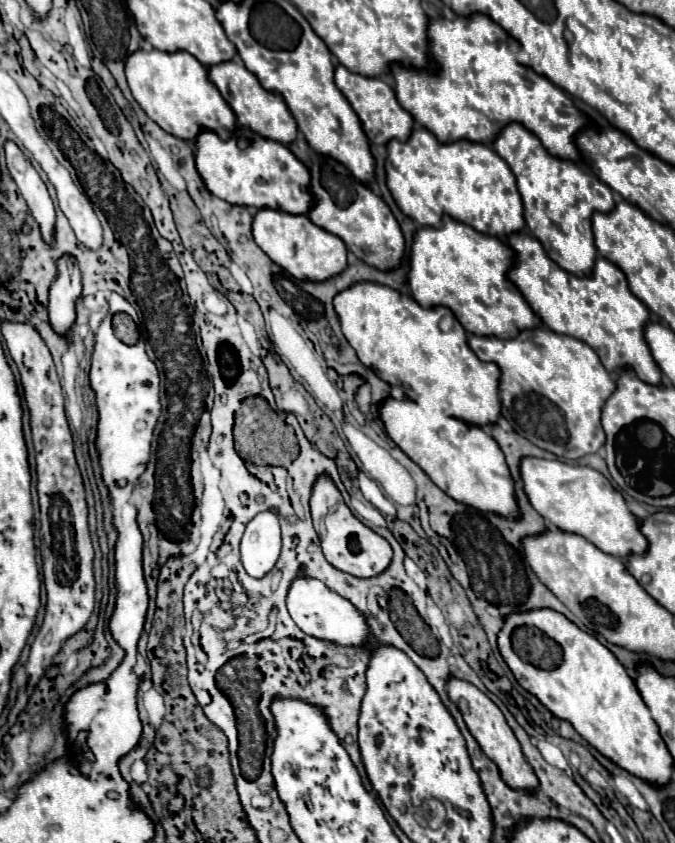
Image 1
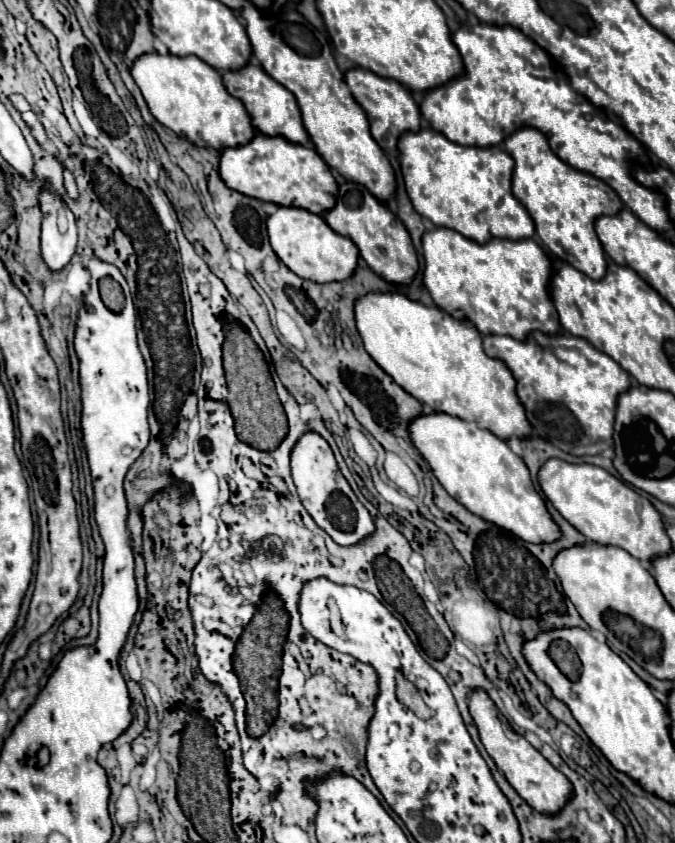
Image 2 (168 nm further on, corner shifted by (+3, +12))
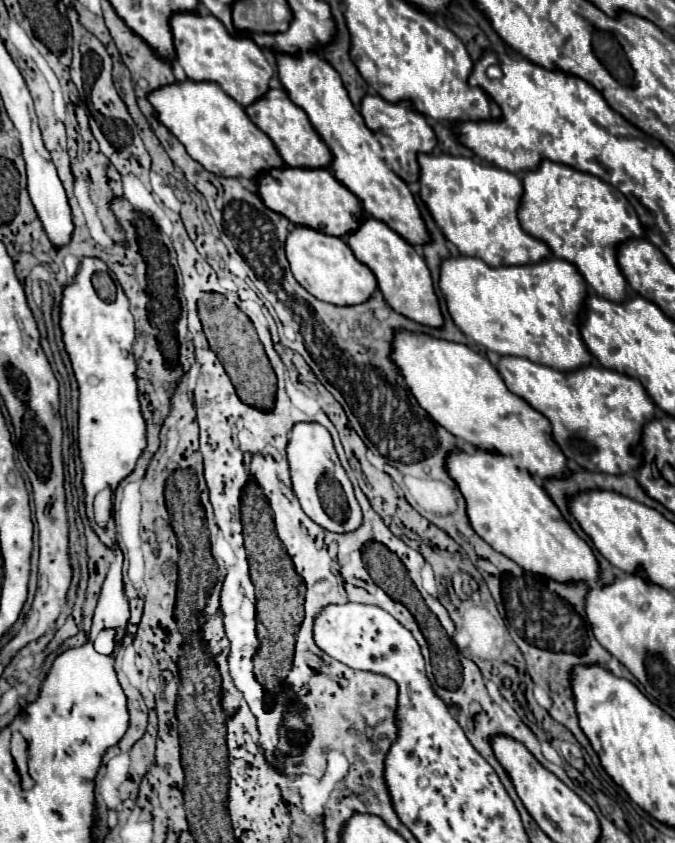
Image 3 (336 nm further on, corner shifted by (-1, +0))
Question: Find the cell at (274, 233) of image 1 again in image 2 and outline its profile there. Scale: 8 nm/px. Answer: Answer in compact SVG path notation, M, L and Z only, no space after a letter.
M280 206L272 216L268 216L266 228L270 244L278 258L304 280L312 280L316 284L340 282L350 278L358 268L360 252L354 246L354 242L350 238L336 234L318 214L312 214L304 208Z

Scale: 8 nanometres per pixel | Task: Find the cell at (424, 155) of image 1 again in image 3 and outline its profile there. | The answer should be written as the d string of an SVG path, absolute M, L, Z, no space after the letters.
M418 154L420 166L420 198L426 204L430 216L442 234L460 250L460 254L470 254L482 258L488 266L516 266L518 262L538 262L538 258L548 258L550 248L522 230L516 210L522 196L522 180L502 168L482 164L466 156L450 154Z

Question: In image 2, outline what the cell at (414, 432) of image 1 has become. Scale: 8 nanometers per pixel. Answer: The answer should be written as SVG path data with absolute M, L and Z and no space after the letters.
M448 414L416 418L410 424L410 436L414 446L430 464L438 482L466 510L524 542L542 544L562 538L562 532L552 520L546 502L530 480L524 460L516 456L504 440Z

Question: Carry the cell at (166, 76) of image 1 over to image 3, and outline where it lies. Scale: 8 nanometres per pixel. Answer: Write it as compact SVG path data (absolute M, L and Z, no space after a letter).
M174 82L148 94L158 120L184 144L186 152L206 170L218 176L256 178L260 170L282 166L282 158L270 138L246 116L244 106L232 100L214 82Z

